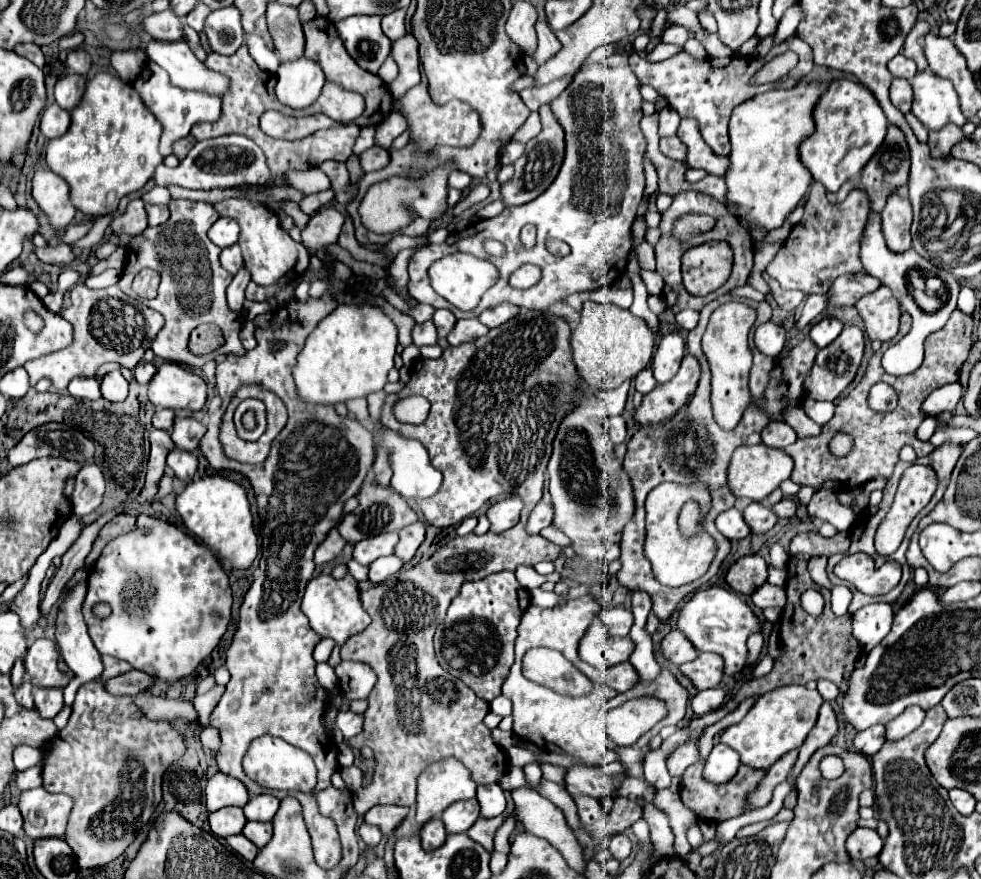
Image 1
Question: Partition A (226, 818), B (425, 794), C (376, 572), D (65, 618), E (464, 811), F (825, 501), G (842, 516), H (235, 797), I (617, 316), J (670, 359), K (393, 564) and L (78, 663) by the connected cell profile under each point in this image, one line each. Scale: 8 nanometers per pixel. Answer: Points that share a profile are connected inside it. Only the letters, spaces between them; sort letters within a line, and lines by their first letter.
A
B
C K
D L
E
F G
H
I
J

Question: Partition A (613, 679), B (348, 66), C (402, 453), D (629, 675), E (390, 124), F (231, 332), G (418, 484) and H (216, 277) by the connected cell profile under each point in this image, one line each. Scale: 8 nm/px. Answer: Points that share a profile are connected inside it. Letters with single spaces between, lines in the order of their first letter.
A D
B
C G
E
F H

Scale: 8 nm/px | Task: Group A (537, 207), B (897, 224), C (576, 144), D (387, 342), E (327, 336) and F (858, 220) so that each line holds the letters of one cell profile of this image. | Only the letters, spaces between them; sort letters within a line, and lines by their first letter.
A C
B
D E
F

